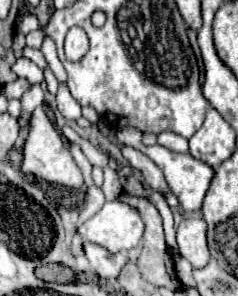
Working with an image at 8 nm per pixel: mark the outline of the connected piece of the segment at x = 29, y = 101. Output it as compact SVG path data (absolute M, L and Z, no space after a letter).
M38 84L30 86L30 90L20 98L22 102L22 114L18 118L18 124L20 124L20 134L18 134L18 140L16 140L16 148L22 148L26 138L28 138L28 124L30 124L30 116L32 116L32 110L36 106L40 106L44 102L44 92Z

